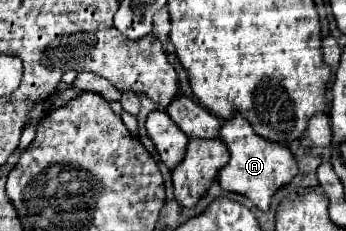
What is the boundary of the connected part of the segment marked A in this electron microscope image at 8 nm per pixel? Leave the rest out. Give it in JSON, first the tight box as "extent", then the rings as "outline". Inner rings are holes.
{"extent":[218,115,298,211],"outline":[[[240,115],[224,121],[224,125],[220,129],[220,137],[230,151],[230,161],[218,175],[220,187],[224,191],[244,195],[260,211],[268,211],[274,193],[278,189],[282,189],[284,185],[288,185],[294,179],[294,175],[298,173],[298,165],[296,165],[296,159],[292,157],[290,149],[284,145],[276,145],[272,141],[264,141],[262,137],[252,133],[252,127],[248,125],[248,121],[244,121],[244,117],[240,117]]]}

